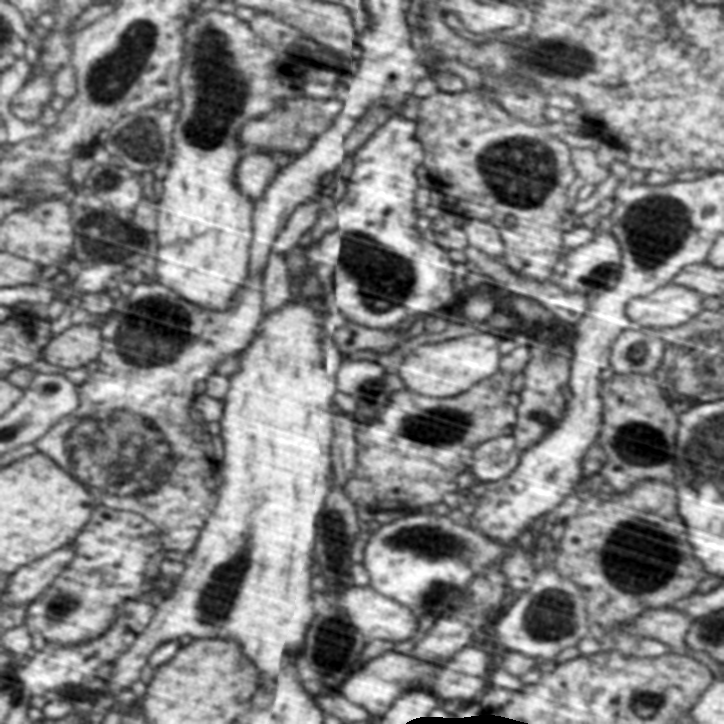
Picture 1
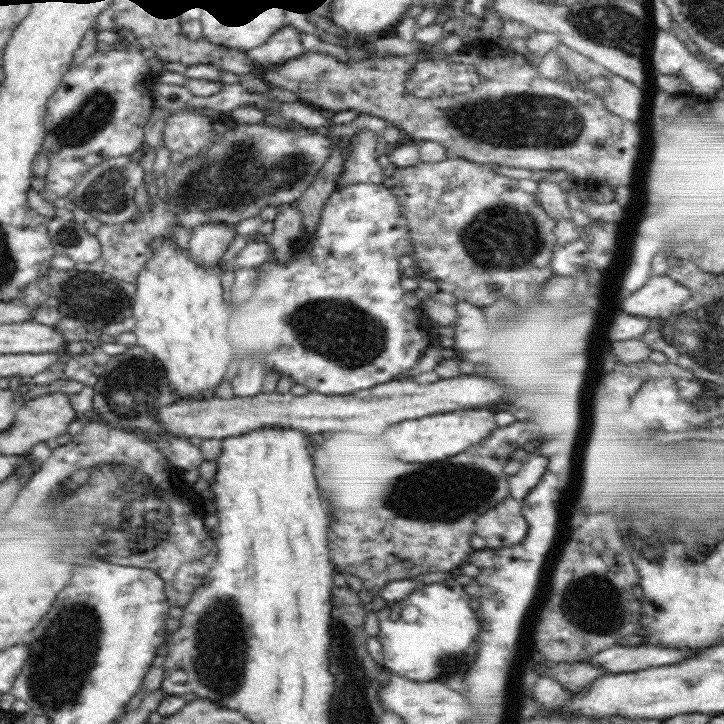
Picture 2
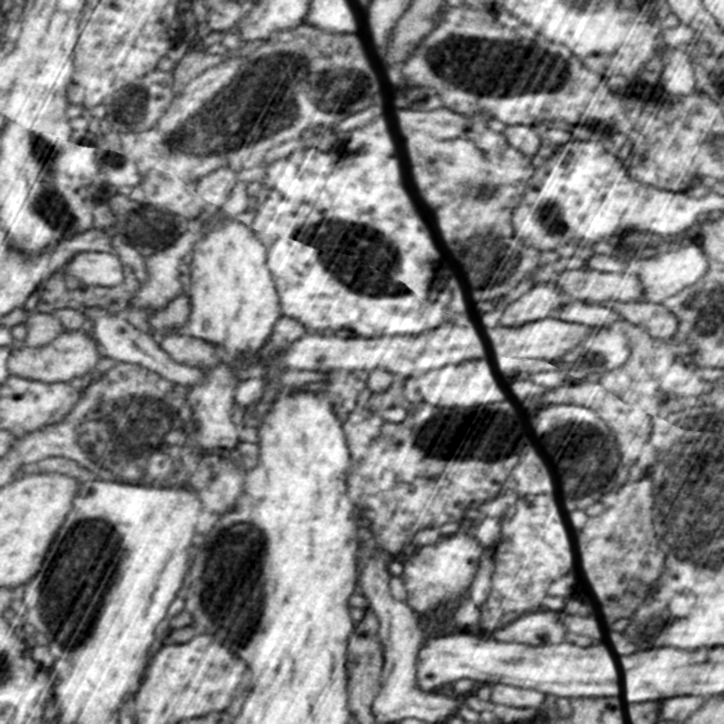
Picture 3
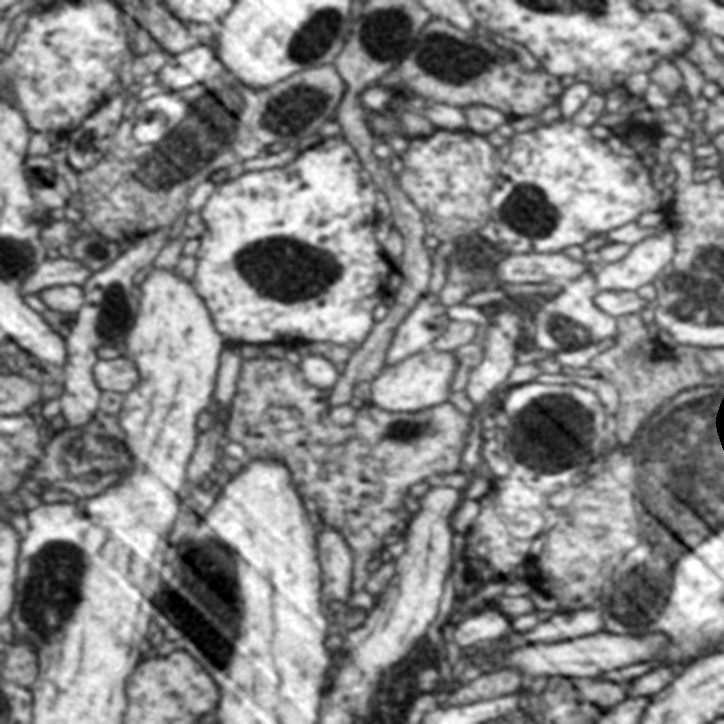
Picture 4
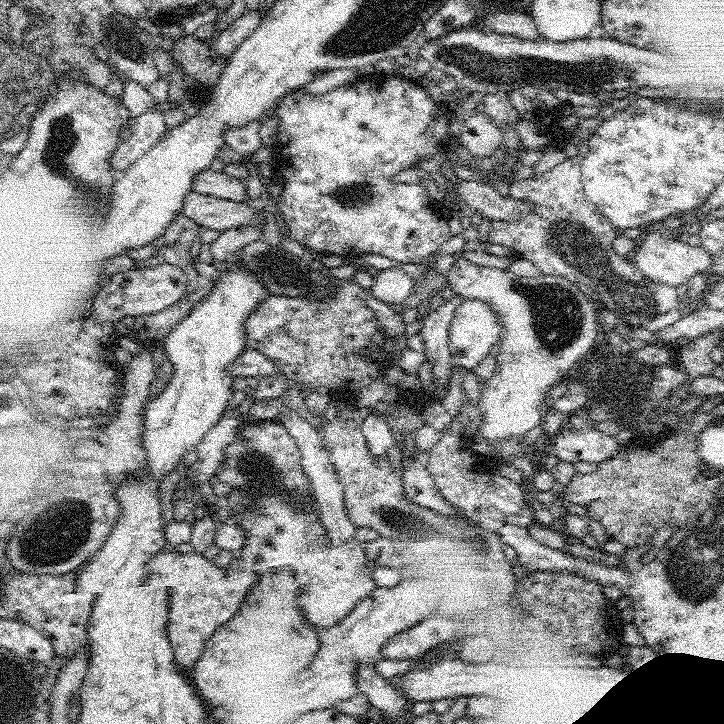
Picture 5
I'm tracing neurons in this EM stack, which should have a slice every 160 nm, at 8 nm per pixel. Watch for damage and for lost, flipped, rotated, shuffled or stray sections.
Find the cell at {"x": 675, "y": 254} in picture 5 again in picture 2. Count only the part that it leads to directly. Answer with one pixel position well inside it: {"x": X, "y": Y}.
{"x": 660, "y": 300}

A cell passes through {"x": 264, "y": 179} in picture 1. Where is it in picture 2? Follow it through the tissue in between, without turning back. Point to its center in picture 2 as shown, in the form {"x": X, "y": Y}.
{"x": 209, "y": 241}

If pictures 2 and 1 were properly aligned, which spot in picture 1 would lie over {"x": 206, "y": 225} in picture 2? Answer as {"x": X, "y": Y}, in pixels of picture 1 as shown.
{"x": 234, "y": 173}

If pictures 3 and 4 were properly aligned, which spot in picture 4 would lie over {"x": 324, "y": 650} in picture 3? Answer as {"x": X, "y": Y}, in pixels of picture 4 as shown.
{"x": 299, "y": 658}

